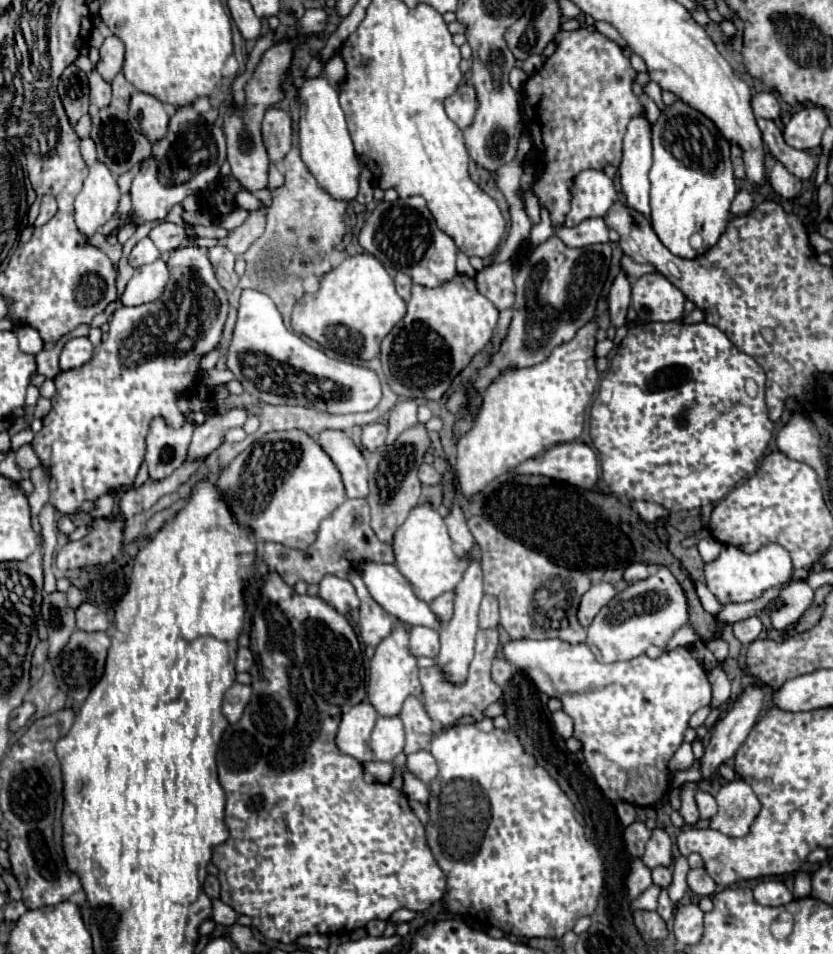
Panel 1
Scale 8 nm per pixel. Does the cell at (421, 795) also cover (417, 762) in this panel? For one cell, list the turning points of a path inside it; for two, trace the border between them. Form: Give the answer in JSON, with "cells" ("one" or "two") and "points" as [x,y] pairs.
{"cells":"two","points":[[405,768],[408,769],[410,773],[416,775],[418,779],[421,779],[424,783],[429,784]]}

